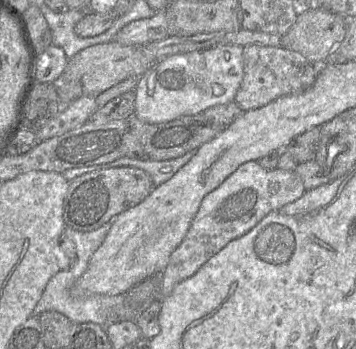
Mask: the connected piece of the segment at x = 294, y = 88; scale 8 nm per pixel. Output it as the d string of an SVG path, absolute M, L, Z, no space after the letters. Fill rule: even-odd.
M257 44L243 46L243 61L243 80L234 98L243 112L265 106L282 96L302 93L301 74L311 63L302 54L282 46Z

